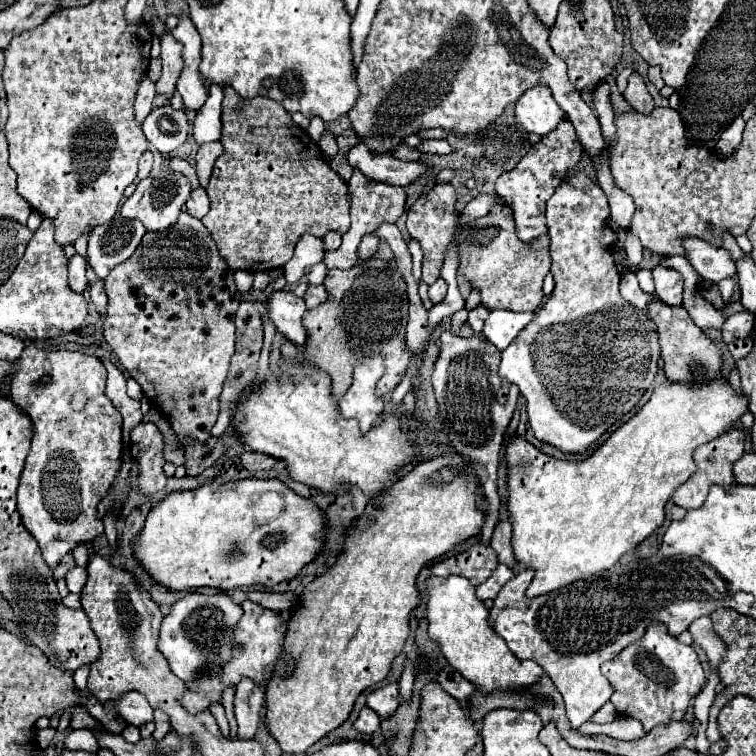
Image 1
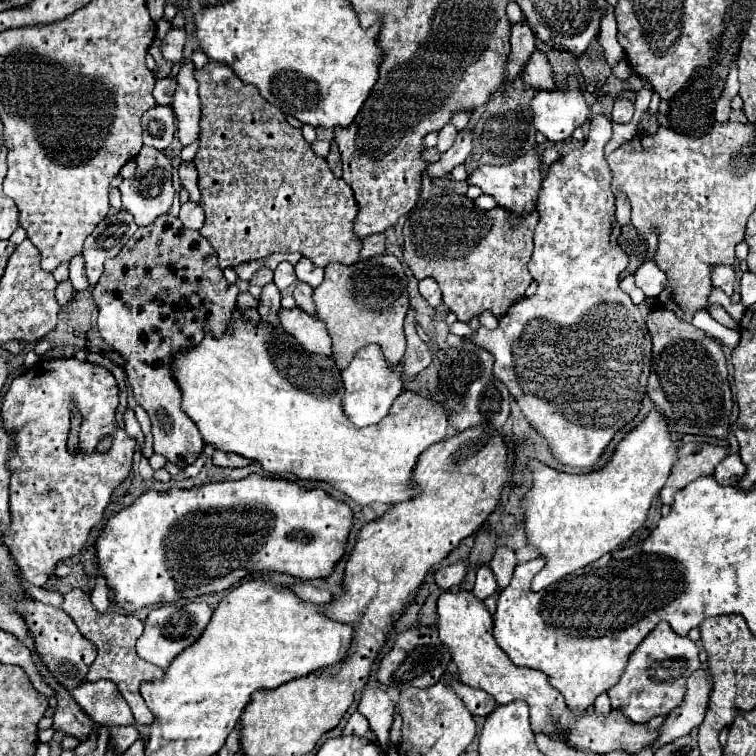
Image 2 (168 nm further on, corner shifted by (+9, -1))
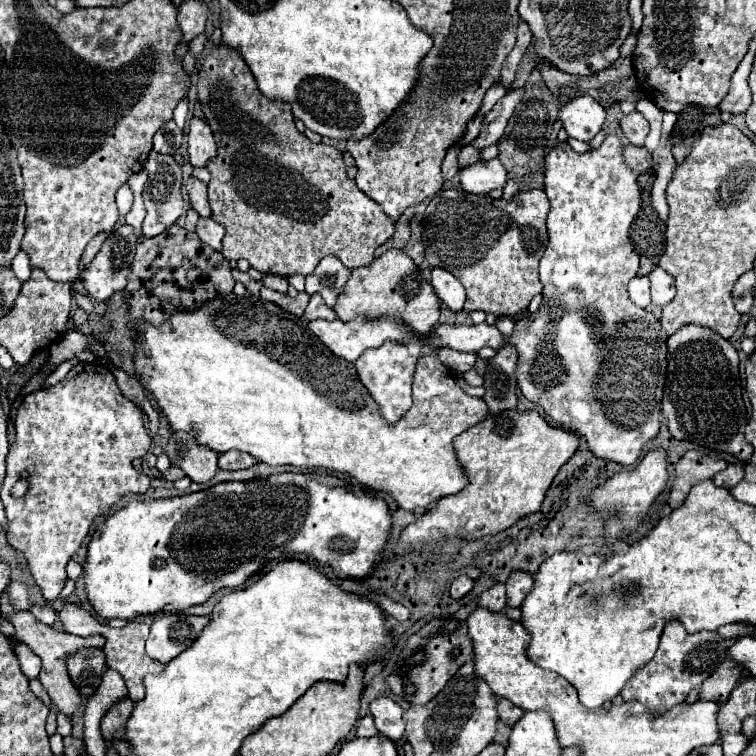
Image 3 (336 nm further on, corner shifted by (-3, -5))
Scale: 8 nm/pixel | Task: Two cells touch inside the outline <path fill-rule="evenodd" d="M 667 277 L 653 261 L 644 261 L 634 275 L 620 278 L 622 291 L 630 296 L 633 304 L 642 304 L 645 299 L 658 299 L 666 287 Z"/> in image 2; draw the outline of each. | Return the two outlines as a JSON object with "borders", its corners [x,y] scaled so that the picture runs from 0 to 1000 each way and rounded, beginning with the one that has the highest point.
{"borders":[[[[852,345],[839,362],[843,378],[852,385],[856,396],[870,396],[881,380],[882,366],[864,345]]],[[[829,362],[828,366],[820,368],[819,376],[823,385],[833,392],[837,402],[849,402],[856,396],[852,385],[848,385],[848,381],[843,378],[839,364]]]]}

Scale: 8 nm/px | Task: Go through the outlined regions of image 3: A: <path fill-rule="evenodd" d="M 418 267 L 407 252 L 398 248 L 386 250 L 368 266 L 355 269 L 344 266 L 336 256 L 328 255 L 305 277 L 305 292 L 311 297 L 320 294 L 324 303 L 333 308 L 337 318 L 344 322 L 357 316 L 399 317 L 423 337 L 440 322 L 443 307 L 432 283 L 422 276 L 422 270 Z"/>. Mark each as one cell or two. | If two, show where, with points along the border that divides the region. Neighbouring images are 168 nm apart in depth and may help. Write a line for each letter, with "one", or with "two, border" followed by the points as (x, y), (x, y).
A: two, border (352, 269), (344, 285), (344, 291), (337, 298), (333, 307)

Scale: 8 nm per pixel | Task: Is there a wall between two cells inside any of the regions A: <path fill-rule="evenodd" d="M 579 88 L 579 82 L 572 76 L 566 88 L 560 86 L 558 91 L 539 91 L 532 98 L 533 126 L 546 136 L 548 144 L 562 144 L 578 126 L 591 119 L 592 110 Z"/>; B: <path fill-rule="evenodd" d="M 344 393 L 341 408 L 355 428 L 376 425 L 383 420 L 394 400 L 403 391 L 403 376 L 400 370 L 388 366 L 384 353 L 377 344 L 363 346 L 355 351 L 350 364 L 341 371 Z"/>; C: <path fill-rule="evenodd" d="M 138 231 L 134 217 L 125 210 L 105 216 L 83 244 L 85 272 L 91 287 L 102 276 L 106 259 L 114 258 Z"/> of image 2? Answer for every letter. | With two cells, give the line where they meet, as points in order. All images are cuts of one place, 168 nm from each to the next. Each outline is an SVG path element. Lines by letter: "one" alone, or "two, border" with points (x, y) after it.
A: one
B: one
C: one

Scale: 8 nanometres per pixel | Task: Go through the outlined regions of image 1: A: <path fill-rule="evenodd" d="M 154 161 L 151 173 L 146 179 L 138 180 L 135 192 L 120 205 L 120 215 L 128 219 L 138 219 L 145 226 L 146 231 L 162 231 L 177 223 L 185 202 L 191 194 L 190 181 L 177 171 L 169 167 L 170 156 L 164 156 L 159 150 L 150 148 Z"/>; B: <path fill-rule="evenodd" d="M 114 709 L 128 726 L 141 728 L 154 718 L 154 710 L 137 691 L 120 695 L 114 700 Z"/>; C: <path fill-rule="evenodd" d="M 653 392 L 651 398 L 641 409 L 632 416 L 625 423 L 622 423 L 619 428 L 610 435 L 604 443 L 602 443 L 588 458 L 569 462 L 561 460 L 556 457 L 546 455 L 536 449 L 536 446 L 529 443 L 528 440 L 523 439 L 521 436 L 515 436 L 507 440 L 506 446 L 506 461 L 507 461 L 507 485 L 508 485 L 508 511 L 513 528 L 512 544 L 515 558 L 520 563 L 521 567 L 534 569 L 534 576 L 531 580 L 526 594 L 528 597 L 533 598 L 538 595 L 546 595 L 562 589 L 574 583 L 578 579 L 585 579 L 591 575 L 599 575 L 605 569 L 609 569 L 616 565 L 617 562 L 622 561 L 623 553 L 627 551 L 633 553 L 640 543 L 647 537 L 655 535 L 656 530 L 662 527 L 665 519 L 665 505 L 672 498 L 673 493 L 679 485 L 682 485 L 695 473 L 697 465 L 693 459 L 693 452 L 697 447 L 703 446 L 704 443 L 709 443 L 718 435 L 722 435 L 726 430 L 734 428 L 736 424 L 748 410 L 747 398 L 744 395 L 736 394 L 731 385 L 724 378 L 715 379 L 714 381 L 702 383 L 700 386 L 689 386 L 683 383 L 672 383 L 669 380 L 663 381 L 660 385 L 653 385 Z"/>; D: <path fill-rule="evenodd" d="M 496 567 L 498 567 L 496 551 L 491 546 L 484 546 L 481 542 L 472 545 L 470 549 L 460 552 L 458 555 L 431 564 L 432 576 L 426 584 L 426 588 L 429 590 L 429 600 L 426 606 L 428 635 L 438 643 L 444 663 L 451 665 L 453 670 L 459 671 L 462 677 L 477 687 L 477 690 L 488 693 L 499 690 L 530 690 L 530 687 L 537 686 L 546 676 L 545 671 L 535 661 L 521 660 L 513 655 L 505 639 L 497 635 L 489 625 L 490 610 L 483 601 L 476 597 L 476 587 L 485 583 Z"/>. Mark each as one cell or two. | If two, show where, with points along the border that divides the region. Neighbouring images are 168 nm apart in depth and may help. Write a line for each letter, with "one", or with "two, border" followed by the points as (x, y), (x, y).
A: one
B: one
C: one
D: two, border (432, 576), (448, 576), (450, 574), (464, 576), (475, 587)

